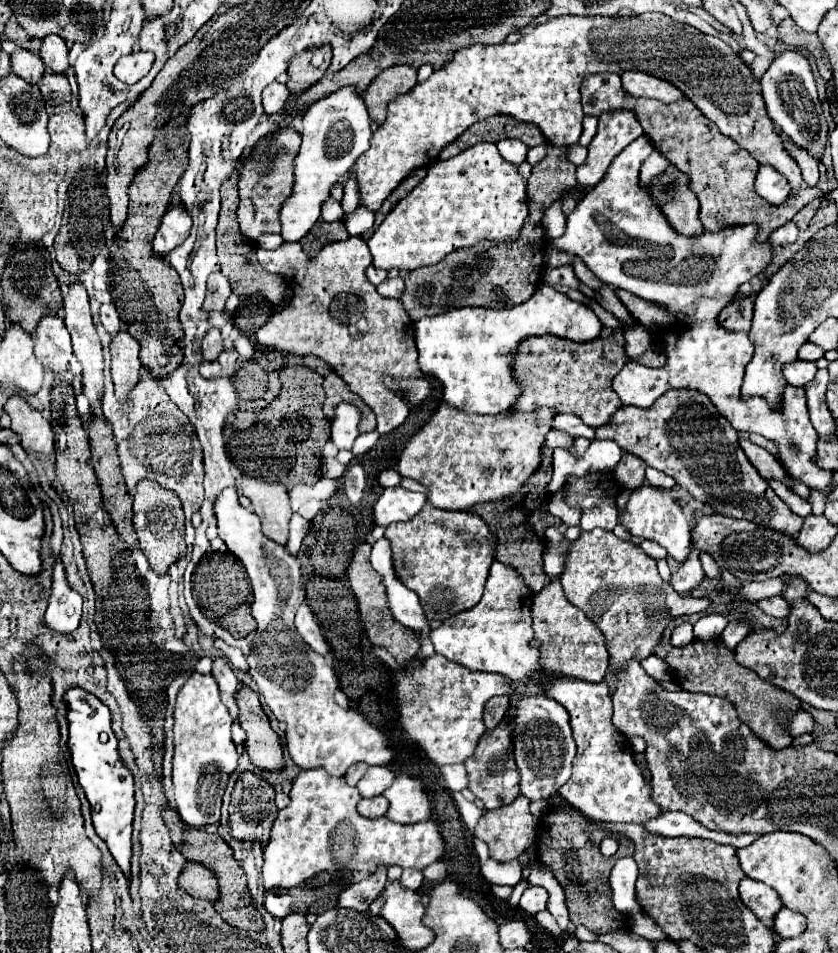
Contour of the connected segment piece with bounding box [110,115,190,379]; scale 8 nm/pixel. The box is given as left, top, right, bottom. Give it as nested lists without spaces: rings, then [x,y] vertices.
[[[186,115],[170,119],[150,145],[148,165],[134,177],[130,185],[130,209],[122,231],[110,247],[110,293],[120,319],[128,325],[128,333],[140,343],[140,361],[154,379],[166,377],[178,369],[184,357],[182,325],[178,311],[182,307],[182,285],[178,273],[162,259],[154,257],[154,233],[170,203],[170,193],[186,171],[190,133],[186,133]]]

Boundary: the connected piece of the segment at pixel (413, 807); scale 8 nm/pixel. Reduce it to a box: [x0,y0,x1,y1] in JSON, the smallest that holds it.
[384,773,432,823]

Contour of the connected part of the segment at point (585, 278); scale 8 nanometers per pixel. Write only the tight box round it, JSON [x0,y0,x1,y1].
[572,259,604,291]

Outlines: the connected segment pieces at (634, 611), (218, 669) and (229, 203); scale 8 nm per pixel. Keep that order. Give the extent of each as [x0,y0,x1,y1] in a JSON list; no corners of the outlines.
[[560,529,710,695],[212,657,240,717],[216,159,288,305]]

